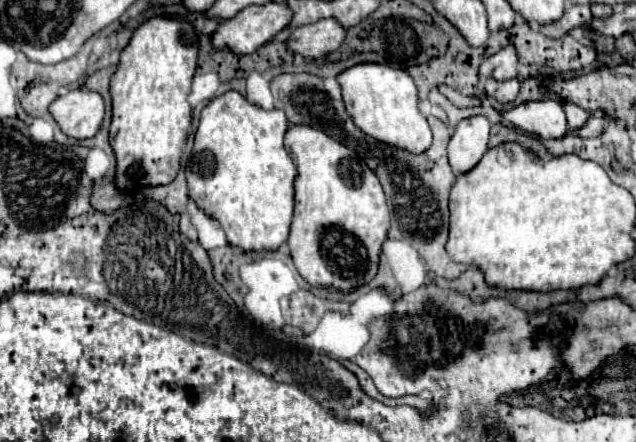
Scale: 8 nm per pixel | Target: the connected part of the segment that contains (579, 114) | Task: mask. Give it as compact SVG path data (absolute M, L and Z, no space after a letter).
M556 95L554 99L556 99L556 101L562 105L562 109L564 109L566 117L568 117L568 125L570 125L570 129L582 127L582 125L586 123L586 119L588 119L588 111L586 111L586 109L578 107L576 103L566 101L566 99L564 99L564 97L560 97L560 95Z

